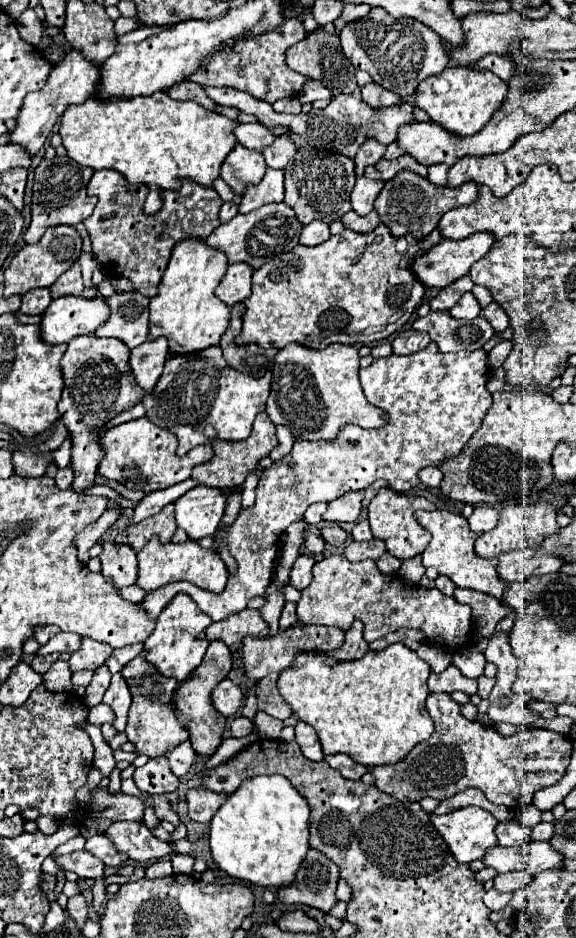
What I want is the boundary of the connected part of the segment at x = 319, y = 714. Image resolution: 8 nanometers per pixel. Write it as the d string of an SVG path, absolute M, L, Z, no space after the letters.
M394 643L384 651L368 651L356 663L336 663L328 655L300 655L296 667L280 673L278 691L294 715L316 729L324 755L346 753L356 763L378 767L402 761L416 743L434 733L426 711L428 675L426 661Z

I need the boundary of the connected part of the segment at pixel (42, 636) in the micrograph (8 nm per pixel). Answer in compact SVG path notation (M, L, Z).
M50 625L50 627L36 627L36 639L40 645L46 645L50 637L54 637L56 633L60 633L60 627Z

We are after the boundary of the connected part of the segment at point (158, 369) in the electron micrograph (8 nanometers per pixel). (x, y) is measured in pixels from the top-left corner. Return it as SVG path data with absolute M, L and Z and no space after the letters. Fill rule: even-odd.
M164 339L144 341L140 347L132 349L130 367L132 367L132 373L138 381L138 385L146 393L154 391L154 387L162 375L166 357L168 357L168 343L164 343Z

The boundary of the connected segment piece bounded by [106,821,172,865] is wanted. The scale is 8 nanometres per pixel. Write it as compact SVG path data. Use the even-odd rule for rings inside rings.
M118 821L106 833L120 853L126 853L134 863L140 865L172 853L172 845L156 839L144 823Z

